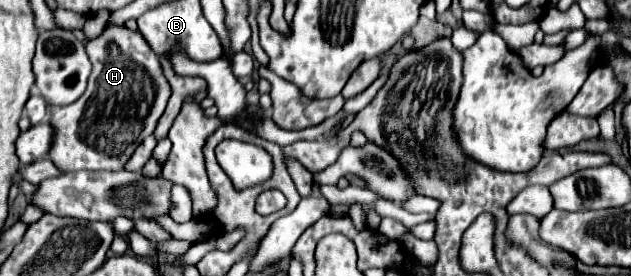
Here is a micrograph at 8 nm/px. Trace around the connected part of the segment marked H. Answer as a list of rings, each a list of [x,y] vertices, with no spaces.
[[[107,26],[101,36],[87,42],[87,54],[93,64],[89,76],[89,86],[83,96],[69,106],[51,106],[51,126],[53,142],[49,148],[51,162],[61,172],[77,170],[123,170],[135,148],[153,134],[157,120],[165,112],[171,88],[163,76],[159,56],[151,50],[139,30],[129,30],[127,26]]]

